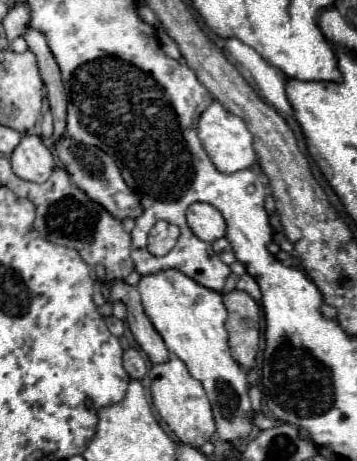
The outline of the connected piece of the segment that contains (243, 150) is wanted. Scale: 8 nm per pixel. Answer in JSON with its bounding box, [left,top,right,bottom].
[197,101,255,173]

